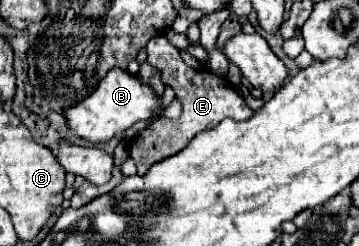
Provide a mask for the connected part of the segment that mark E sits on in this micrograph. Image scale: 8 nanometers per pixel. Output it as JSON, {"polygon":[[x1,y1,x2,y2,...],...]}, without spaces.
{"polygon":[[156,35,152,41,148,41,146,51,148,51,148,63,160,71,162,83,170,83,176,99,182,103,182,115,178,119,160,117,148,129,144,129,136,139,130,141,128,153,136,161,138,175,146,175,146,171,154,163,176,155,190,143,190,139,194,135,216,127,222,119,230,117,234,121,244,121,254,115,254,111,246,105,246,101,234,91,234,87,224,77,218,77,206,69,188,67,182,61,180,51,176,47,172,47,164,35]]}

